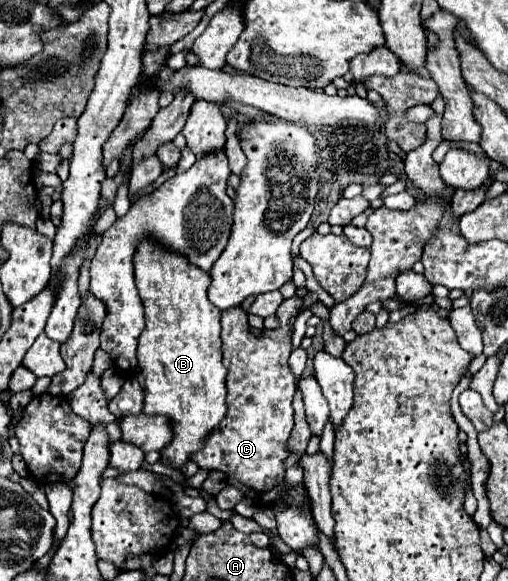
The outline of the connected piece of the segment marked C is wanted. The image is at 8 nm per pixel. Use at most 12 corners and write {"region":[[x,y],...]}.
{"region":[[302,297],[252,333],[222,311],[228,413],[190,457],[274,511],[292,549],[318,545],[282,461]]}

